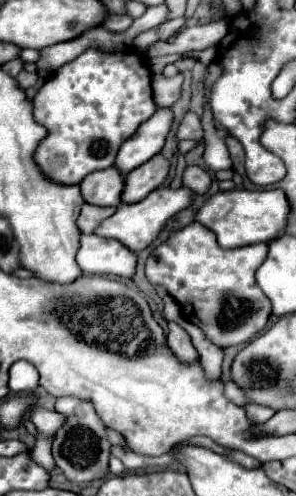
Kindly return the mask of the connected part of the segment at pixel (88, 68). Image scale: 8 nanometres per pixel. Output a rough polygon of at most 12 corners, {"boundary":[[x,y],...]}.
{"boundary":[[85,49],[33,99],[55,183],[107,169],[155,113],[147,59]]}

